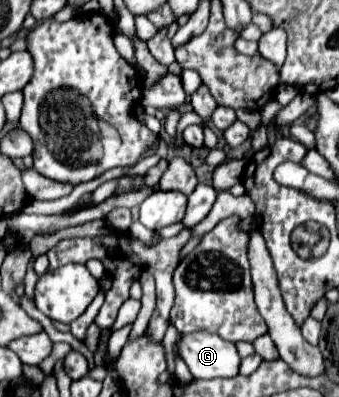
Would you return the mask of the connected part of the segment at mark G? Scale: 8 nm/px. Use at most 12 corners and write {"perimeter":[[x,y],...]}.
{"perimeter":[[213,332],[181,334],[177,356],[193,378],[233,378],[239,354]]}

